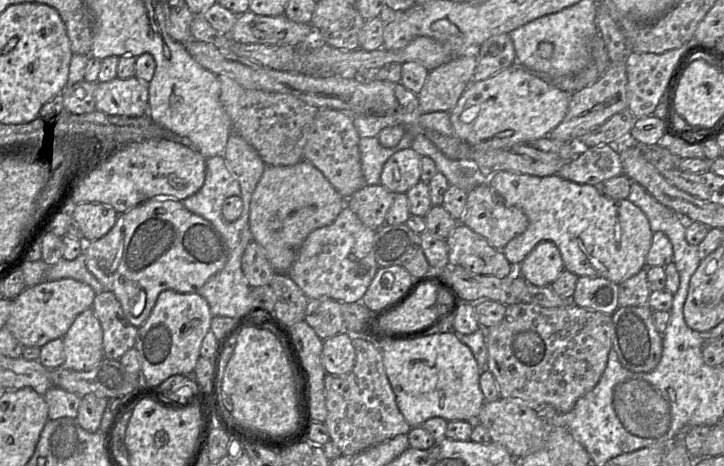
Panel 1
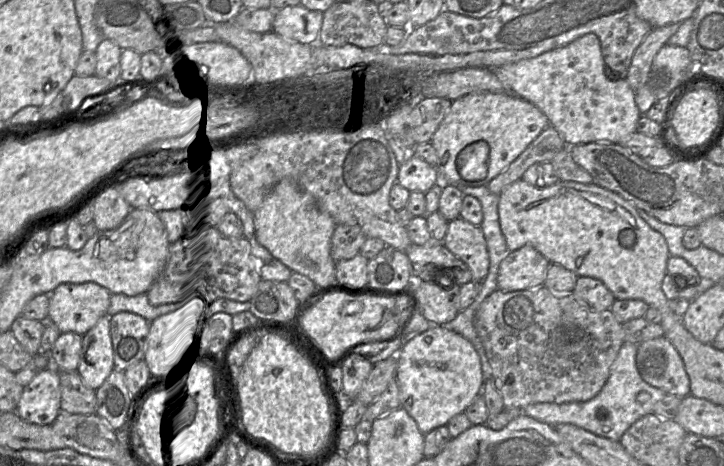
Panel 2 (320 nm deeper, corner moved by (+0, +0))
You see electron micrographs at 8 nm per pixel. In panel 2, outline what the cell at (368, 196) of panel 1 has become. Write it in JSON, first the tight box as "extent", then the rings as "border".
{"extent":[331,224,366,262],"border":[[[337,224],[331,239],[331,256],[335,262],[359,254],[366,235],[356,225]]]}

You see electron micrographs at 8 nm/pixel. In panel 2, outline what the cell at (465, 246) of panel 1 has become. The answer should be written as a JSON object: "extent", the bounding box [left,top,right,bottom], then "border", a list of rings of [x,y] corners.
{"extent":[442,217,489,284],"border":[[[461,217],[451,220],[442,243],[468,266],[473,282],[480,284],[485,279],[489,270],[489,255],[480,226],[475,226]]]}

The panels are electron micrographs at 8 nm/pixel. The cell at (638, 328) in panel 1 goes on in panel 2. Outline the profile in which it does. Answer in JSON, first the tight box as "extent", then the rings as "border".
{"extent":[636,337,690,398],"border":[[[665,337],[637,344],[636,367],[649,385],[684,398],[690,394],[690,381],[681,356]]]}

